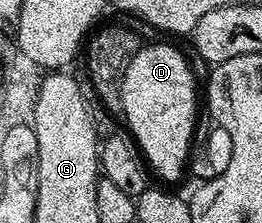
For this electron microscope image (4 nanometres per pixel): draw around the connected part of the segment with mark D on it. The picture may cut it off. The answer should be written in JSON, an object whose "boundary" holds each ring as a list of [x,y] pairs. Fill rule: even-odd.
{"boundary":[[[155,42],[152,46],[147,44],[140,45],[139,50],[133,56],[133,60],[129,60],[129,68],[125,68],[125,76],[123,77],[123,83],[121,84],[121,104],[123,105],[122,117],[127,118],[126,129],[129,131],[130,137],[137,143],[148,167],[153,171],[159,178],[164,178],[164,183],[175,184],[179,177],[182,176],[183,172],[188,169],[189,159],[192,155],[193,139],[197,133],[197,126],[195,126],[195,85],[197,85],[197,79],[195,74],[191,70],[191,63],[188,55],[182,54],[175,46],[170,46],[167,42]]]}

